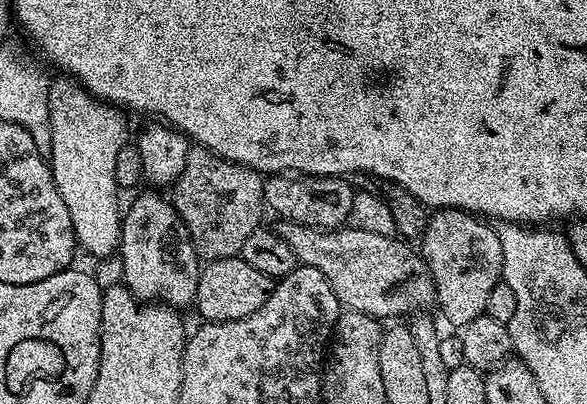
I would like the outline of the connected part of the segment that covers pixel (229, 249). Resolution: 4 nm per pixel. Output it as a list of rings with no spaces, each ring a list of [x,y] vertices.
[[[191,149],[184,172],[174,181],[172,201],[180,220],[188,228],[199,259],[219,262],[222,258],[241,255],[244,240],[263,225],[263,181],[263,175],[257,170],[230,162],[211,150]]]

